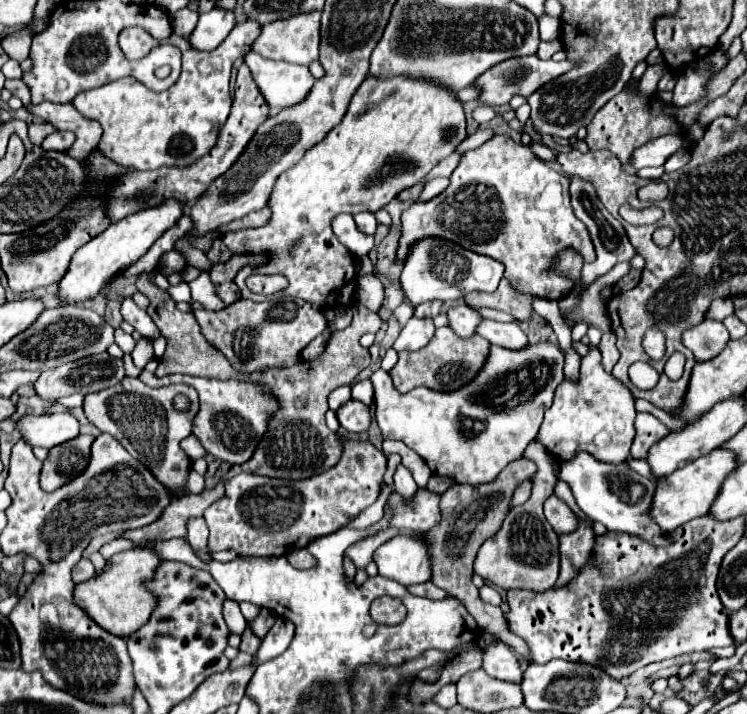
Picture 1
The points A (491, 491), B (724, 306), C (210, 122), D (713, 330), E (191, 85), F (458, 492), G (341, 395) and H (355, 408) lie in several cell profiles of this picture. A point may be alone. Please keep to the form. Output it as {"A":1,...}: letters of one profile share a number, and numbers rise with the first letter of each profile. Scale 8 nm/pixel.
{"A":1,"B":2,"C":3,"D":4,"E":3,"F":1,"G":5,"H":6}

